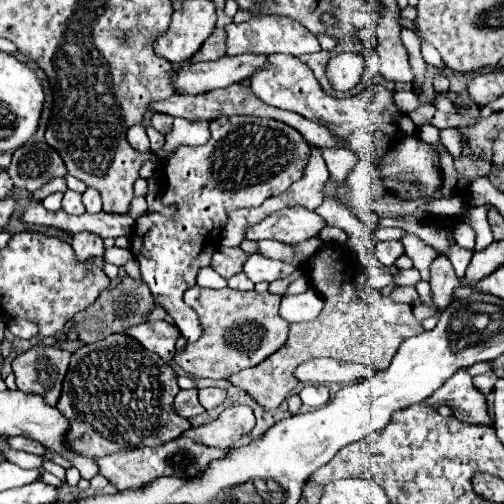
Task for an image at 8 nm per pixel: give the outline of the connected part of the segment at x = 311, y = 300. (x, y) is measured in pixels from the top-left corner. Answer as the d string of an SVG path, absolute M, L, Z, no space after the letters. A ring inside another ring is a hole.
M308 289L300 295L286 295L282 297L282 303L280 303L280 317L286 319L288 323L296 323L296 321L312 321L320 315L324 307L324 301L322 297Z

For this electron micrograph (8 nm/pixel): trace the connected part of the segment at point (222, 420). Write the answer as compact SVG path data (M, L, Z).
M230 405L222 411L222 415L216 421L202 427L192 427L184 435L210 447L228 449L242 435L250 433L254 423L254 411L248 405Z

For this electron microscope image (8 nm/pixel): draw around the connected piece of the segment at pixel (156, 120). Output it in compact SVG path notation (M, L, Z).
M154 113L152 115L152 119L150 119L150 125L156 129L156 131L160 131L162 135L166 135L168 131L170 131L170 127L172 127L172 117L168 117L168 115L162 115L162 113Z

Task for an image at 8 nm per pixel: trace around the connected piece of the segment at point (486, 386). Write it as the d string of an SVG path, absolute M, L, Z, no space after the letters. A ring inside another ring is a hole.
M486 373L486 375L480 375L480 377L474 377L474 383L482 393L490 393L490 389L496 383L496 377L492 373Z

